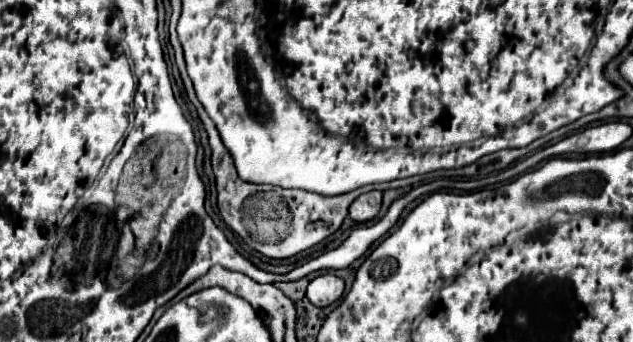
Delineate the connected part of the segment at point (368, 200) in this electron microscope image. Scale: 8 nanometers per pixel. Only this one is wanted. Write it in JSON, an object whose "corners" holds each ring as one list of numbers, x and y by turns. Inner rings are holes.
{"corners":[[370,191,360,195,352,205,350,205,350,217,358,223,370,221,378,215,382,205,382,191]]}

